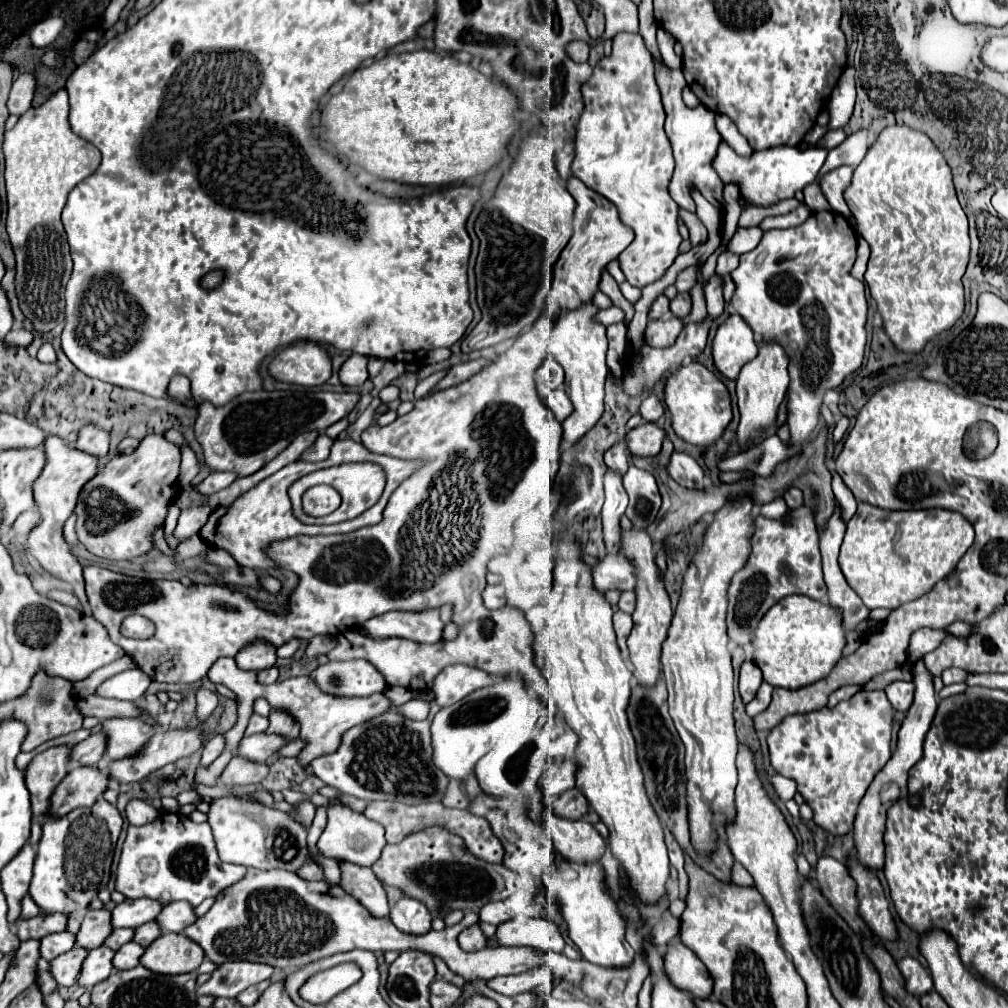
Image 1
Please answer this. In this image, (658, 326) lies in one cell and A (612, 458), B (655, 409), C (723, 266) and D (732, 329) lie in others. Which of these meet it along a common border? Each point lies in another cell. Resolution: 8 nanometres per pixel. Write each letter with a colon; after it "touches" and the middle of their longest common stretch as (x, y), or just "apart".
A: apart
B: apart
C: apart
D: apart

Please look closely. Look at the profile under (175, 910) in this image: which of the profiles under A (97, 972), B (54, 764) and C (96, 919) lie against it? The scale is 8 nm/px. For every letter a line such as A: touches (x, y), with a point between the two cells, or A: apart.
A: apart
B: apart
C: apart

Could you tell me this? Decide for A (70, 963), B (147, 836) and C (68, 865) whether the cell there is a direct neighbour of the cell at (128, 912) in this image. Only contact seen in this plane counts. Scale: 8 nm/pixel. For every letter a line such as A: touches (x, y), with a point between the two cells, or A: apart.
A: apart
B: touches (147, 897)
C: apart

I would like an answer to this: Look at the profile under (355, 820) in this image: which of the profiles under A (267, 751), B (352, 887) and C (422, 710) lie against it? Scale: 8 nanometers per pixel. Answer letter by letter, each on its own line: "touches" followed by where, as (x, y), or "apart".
A: apart
B: touches (354, 863)
C: apart

